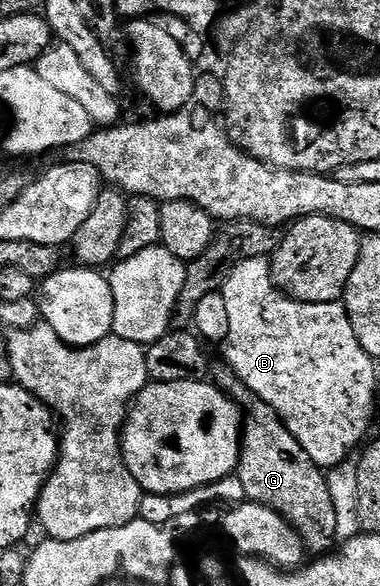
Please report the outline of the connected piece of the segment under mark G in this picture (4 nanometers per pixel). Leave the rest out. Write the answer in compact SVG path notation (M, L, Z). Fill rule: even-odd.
M226 363L212 364L209 377L216 388L241 410L239 467L237 476L247 501L272 509L294 527L303 548L311 555L327 555L336 548L335 511L327 487L327 473L305 455L305 449L289 435L285 423L256 393L249 392Z

